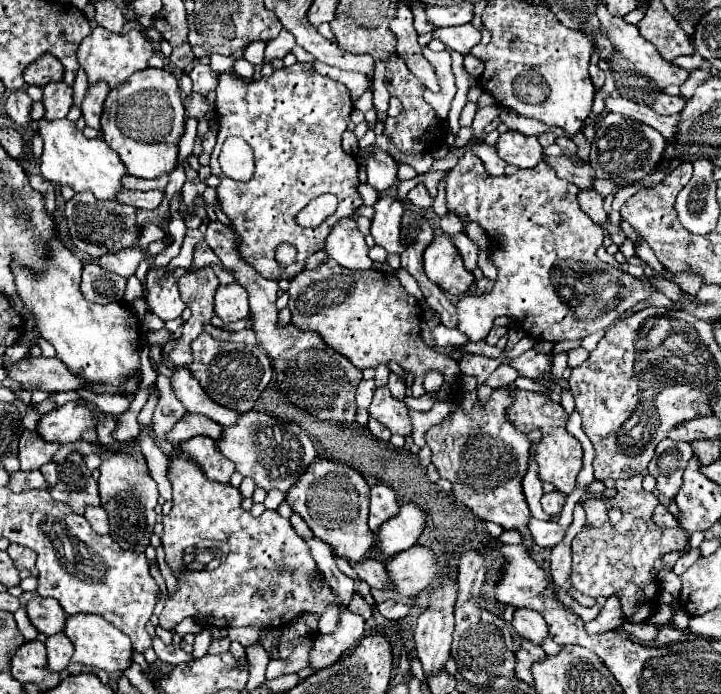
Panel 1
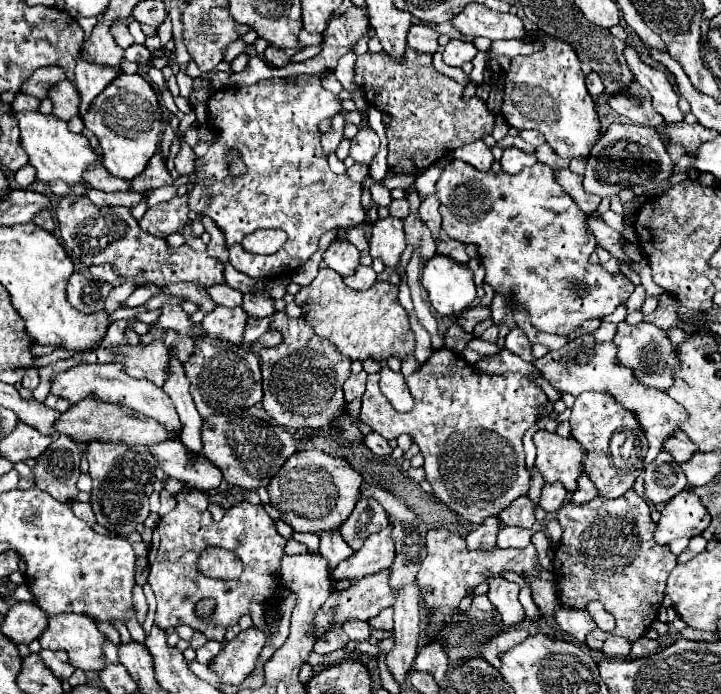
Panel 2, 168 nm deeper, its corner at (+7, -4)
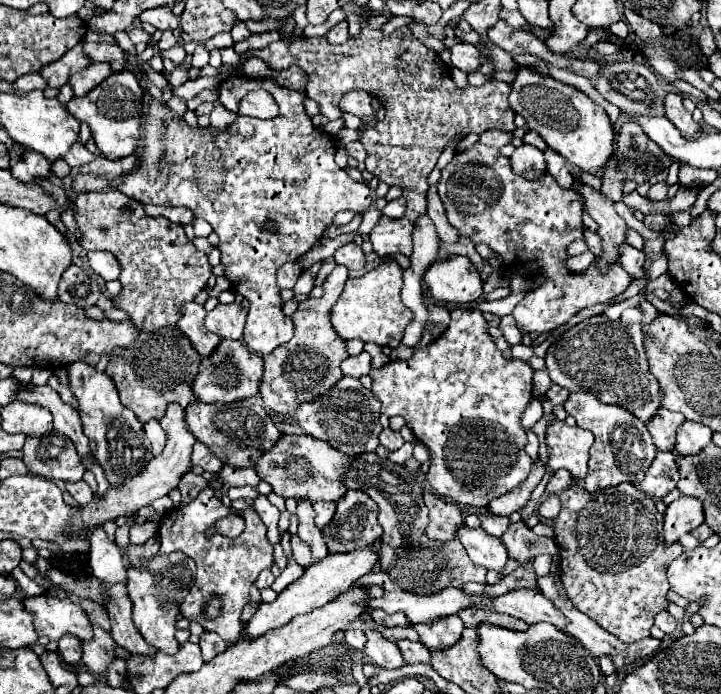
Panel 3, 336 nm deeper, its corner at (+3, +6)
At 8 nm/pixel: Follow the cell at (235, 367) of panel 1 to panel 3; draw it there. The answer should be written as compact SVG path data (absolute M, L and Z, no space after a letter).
M222 339L218 349L210 357L202 359L192 391L204 403L218 403L218 401L232 403L232 401L240 401L240 399L256 395L260 377L262 377L262 357L248 351L242 341Z

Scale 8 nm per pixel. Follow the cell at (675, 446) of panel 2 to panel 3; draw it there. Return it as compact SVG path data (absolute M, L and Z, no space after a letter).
M660 407L656 411L656 417L652 417L652 421L646 423L648 433L654 439L654 445L660 451L670 451L674 449L674 441L676 441L676 429L680 427L680 423L684 421L682 413L674 413L668 411L664 407Z

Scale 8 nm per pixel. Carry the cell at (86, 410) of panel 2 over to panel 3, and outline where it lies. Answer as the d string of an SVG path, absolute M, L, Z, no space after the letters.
M166 325L158 331L142 331L128 349L116 349L116 357L110 357L106 371L114 379L122 403L146 423L150 419L162 419L168 403L178 403L186 409L192 401L198 401L196 395L192 395L192 381L200 361L202 357L192 343L188 343L188 337L184 337L176 325Z

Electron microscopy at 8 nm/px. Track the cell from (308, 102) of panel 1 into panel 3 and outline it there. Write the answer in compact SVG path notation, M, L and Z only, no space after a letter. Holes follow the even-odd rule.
M232 75L232 77L228 77L228 79L224 79L222 83L220 83L220 101L222 101L222 105L228 109L228 111L238 111L238 105L240 105L240 101L242 101L242 97L246 95L246 93L250 93L250 91L254 91L254 89L260 89L260 87L264 87L274 99L276 99L276 103L278 103L278 107L280 107L280 111L278 111L278 117L274 117L274 119L268 119L268 121L264 121L264 119L254 119L254 117L238 117L230 127L226 127L226 129L214 129L214 127L188 127L188 123L184 121L184 117L178 117L178 115L174 115L164 103L160 103L158 99L150 99L150 105L148 105L148 111L146 111L146 115L144 115L144 141L140 143L140 149L138 149L138 167L132 171L132 173L126 173L126 175L122 175L118 181L116 181L116 189L118 191L122 191L122 193L126 193L128 197L132 197L134 201L140 201L140 203L144 203L144 205L170 205L170 207L178 207L178 205L182 205L182 207L188 207L188 209L192 209L194 211L194 215L198 217L198 219L204 219L204 221L208 221L210 225L212 225L212 229L214 229L214 233L220 237L220 265L224 267L224 277L228 277L230 279L230 283L232 283L232 287L234 287L234 291L238 293L238 295L242 295L248 303L250 303L250 313L248 313L248 321L246 321L246 329L244 329L244 345L250 349L250 351L254 351L256 355L268 355L268 353L272 353L278 345L282 345L282 343L286 343L290 337L292 337L292 319L290 317L286 317L284 313L282 313L282 305L284 305L284 301L282 301L282 297L280 297L280 289L278 289L278 283L274 281L274 277L276 277L276 271L286 263L286 261L296 261L300 255L304 255L308 249L312 249L318 241L320 241L320 237L324 235L324 231L326 231L326 227L332 223L332 219L334 219L334 215L338 213L338 211L346 211L346 209L350 209L350 211L354 211L354 213L364 213L364 211L368 211L370 207L372 207L372 191L368 189L368 185L366 183L356 183L356 181L352 181L350 177L348 177L348 173L344 171L344 169L340 169L336 163L334 163L334 155L336 155L336 147L328 141L328 139L324 139L316 129L314 129L314 125L312 125L312 121L310 121L310 117L306 115L306 111L304 111L304 105L302 105L302 101L304 101L304 93L300 93L300 91L290 91L290 89L286 89L286 87L280 87L278 83L274 83L274 81L268 81L268 79L250 79L250 77L246 77L246 75ZM270 223L274 223L274 227L276 227L276 231L274 233L270 233L268 231L268 225Z

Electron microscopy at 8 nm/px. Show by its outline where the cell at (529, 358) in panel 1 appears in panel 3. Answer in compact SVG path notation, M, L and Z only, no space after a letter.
M606 315L592 317L570 329L566 337L548 349L546 369L552 383L568 391L588 391L596 395L600 403L620 405L646 423L660 407L660 387L648 371L642 341L640 323L610 321Z

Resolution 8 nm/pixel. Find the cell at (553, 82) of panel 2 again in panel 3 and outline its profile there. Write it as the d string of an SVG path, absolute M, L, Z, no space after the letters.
M520 69L516 81L512 83L510 107L526 119L528 129L536 131L550 149L590 175L598 175L608 163L608 157L614 153L614 129L608 121L608 115L582 91L570 85L550 77L538 77L528 69Z

